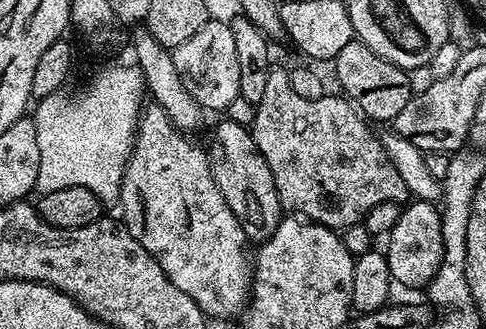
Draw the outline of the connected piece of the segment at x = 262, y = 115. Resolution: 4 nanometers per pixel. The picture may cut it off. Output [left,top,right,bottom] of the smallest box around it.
[250,66,410,230]

